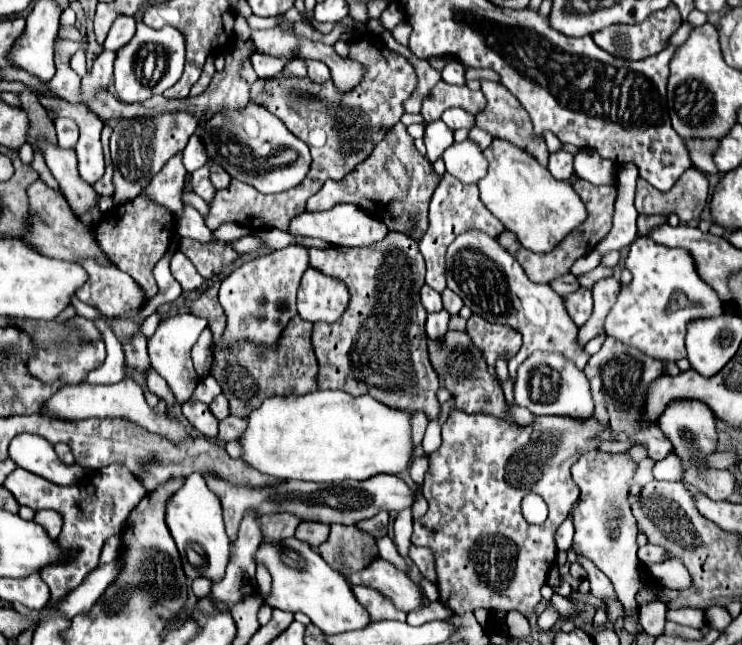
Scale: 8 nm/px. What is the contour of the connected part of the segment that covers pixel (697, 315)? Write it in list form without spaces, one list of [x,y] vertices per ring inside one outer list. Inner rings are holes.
[[[638,237],[630,245],[626,257],[626,269],[632,271],[634,279],[622,287],[618,301],[608,313],[606,335],[614,337],[616,341],[628,347],[642,351],[648,357],[654,357],[662,363],[684,359],[686,325],[694,319],[710,319],[710,317],[720,317],[724,313],[724,303],[720,301],[718,293],[700,279],[694,267],[694,259],[690,253],[686,253],[686,249],[666,247],[654,243],[650,237]],[[674,291],[682,291],[688,297],[690,305],[678,311],[666,311]]]

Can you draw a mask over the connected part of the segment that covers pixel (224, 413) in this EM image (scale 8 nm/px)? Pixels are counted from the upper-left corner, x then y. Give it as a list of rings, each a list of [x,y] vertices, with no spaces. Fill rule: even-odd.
[[[218,395],[212,403],[210,403],[210,411],[214,413],[216,419],[226,419],[230,415],[230,407],[228,407],[228,399],[224,395]]]

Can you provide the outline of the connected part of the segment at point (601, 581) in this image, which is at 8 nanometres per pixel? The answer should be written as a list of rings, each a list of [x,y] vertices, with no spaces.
[[[578,557],[578,563],[580,563],[580,565],[586,569],[586,573],[588,573],[588,581],[590,581],[590,585],[592,585],[592,595],[594,595],[594,597],[598,597],[598,599],[618,599],[612,581],[610,581],[592,561],[586,561],[584,557]]]

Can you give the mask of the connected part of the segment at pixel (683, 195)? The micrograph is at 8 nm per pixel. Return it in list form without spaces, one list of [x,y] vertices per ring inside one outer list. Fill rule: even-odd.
[[[690,167],[674,183],[670,191],[658,191],[648,181],[638,177],[636,185],[636,211],[648,215],[668,215],[676,213],[682,223],[698,219],[708,199],[708,179],[706,175]]]

